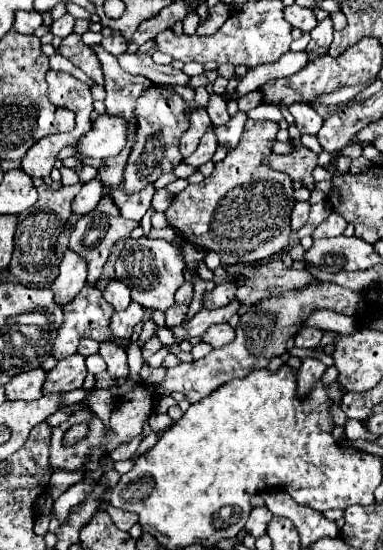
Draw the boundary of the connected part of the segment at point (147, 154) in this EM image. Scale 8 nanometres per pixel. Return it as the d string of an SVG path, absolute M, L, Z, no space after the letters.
M157 85L143 91L143 95L137 99L135 113L139 121L137 143L129 155L129 161L125 167L125 181L123 181L123 189L127 189L127 193L139 193L147 185L155 183L163 173L173 171L181 163L179 139L189 127L185 101L167 89L159 89Z

